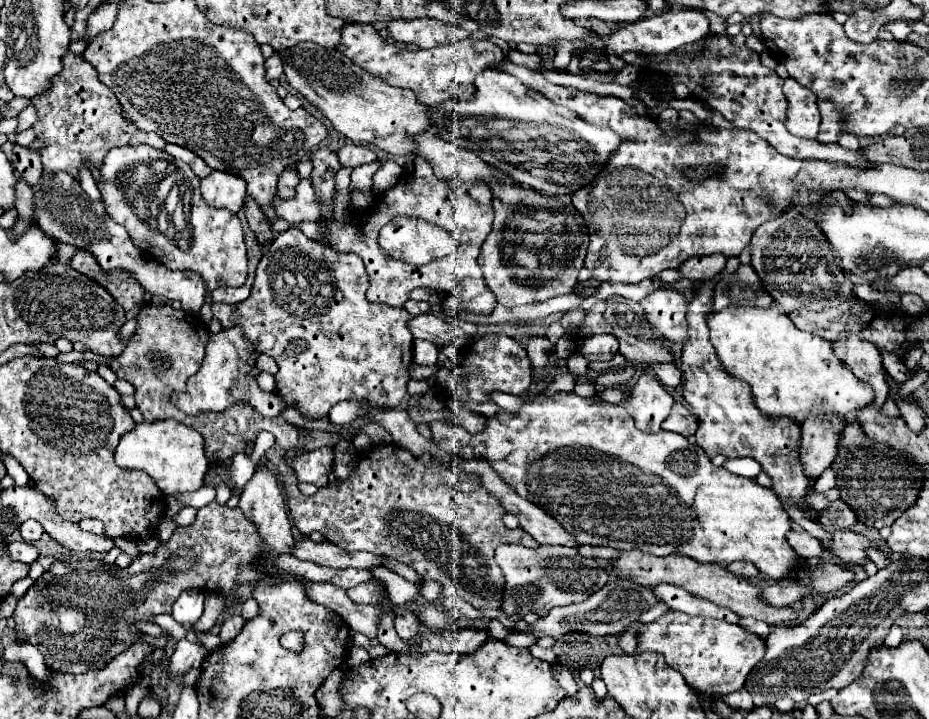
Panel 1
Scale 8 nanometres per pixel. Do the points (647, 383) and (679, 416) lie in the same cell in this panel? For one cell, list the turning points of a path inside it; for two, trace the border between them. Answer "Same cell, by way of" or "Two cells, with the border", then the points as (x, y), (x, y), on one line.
Two cells, with the border (661, 430), (662, 423), (668, 418), (668, 415), (670, 414), (670, 411), (672, 410), (672, 407), (674, 406), (674, 403), (677, 400)

